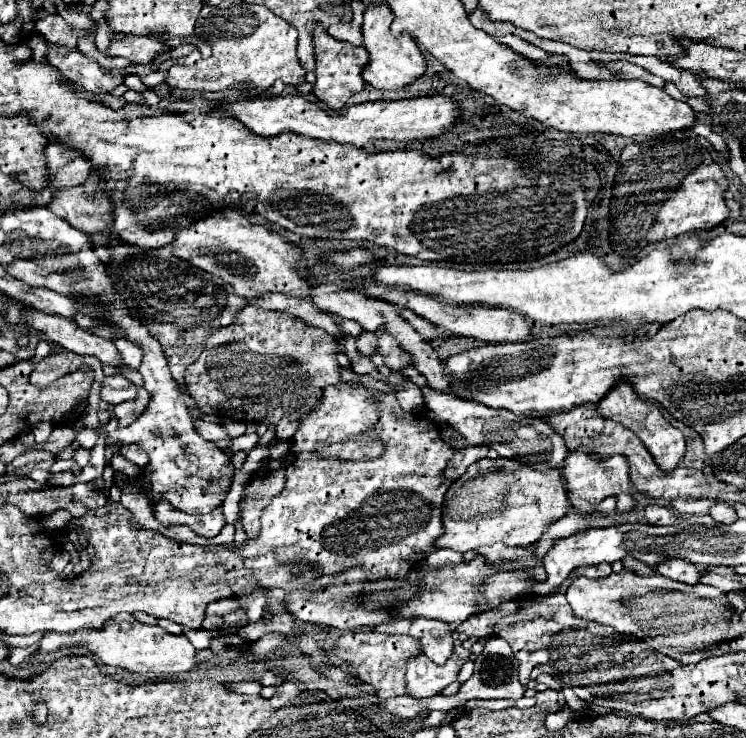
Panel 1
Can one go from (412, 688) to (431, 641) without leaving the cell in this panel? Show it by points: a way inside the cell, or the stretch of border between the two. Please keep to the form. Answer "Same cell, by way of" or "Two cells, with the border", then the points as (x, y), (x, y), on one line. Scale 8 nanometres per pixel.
Two cells, with the border (422, 653), (435, 662), (435, 664), (445, 665), (445, 662), (454, 652), (455, 647)

